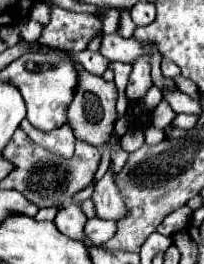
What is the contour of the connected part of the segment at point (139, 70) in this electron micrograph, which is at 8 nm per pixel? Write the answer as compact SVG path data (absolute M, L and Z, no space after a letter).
M141 56L135 60L133 64L133 72L131 72L131 80L125 88L125 94L127 94L127 100L129 102L139 102L143 100L143 96L147 94L147 90L151 88L151 76L149 76L149 58L147 56Z

